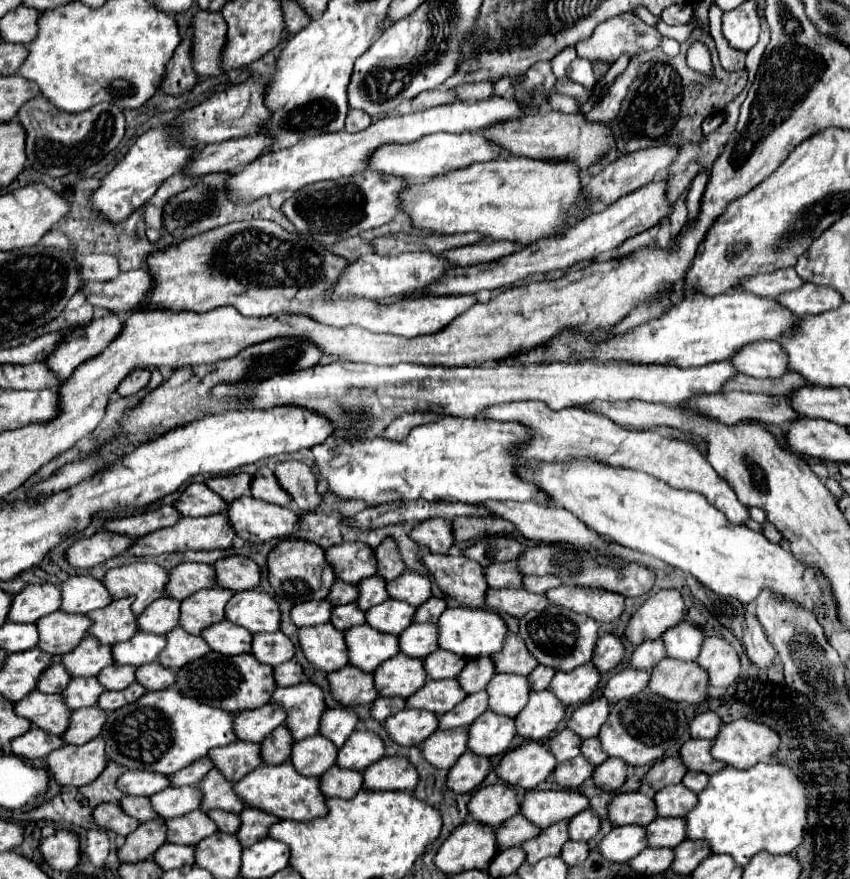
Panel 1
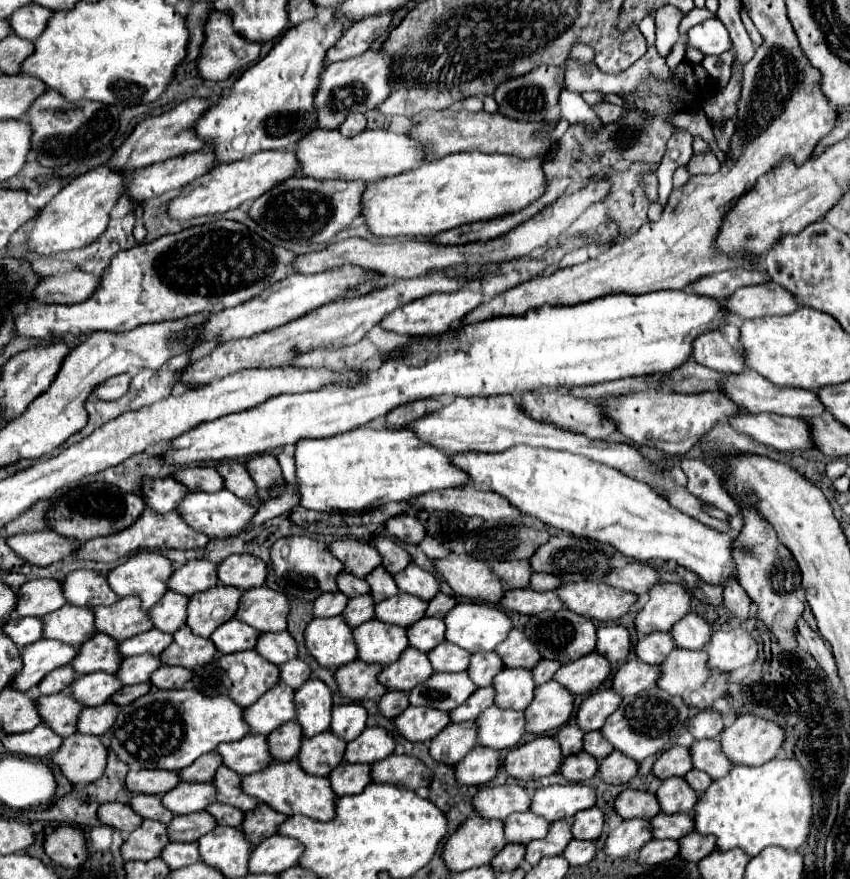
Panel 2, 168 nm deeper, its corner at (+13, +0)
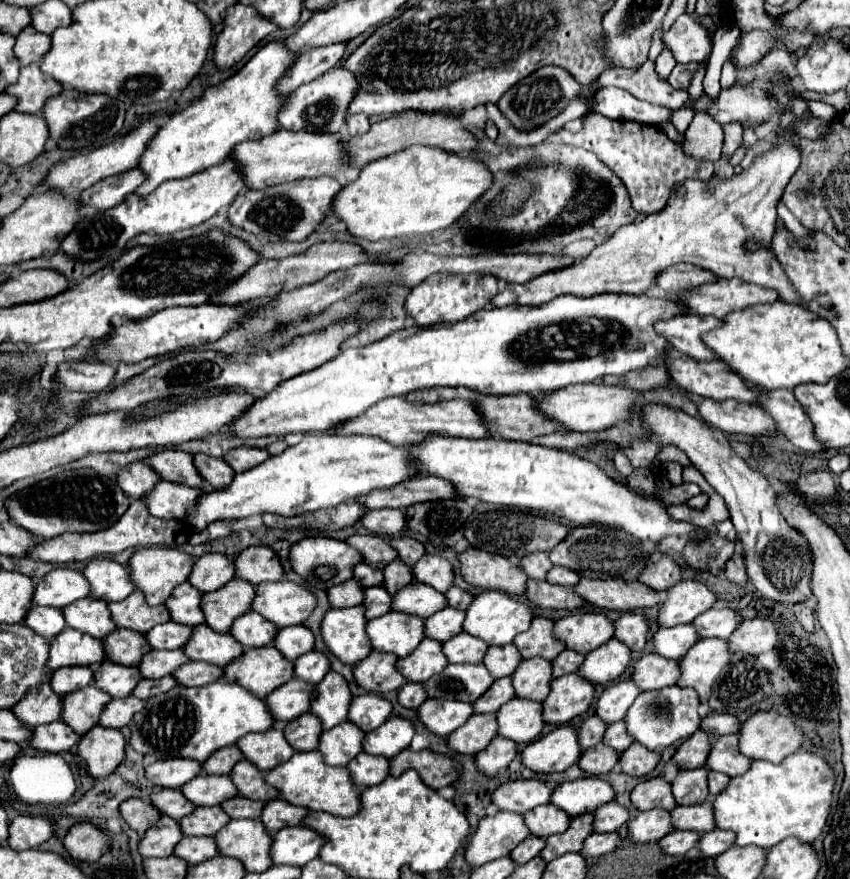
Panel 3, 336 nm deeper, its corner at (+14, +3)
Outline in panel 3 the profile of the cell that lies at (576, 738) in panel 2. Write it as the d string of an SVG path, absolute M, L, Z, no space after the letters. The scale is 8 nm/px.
M591 716L591 718L583 720L583 722L581 722L581 726L579 726L579 730L577 730L577 738L579 738L581 750L585 750L585 748L591 748L591 746L599 744L599 742L601 742L601 738L603 738L605 728L607 728L607 724L605 724L605 722L601 722L597 716Z

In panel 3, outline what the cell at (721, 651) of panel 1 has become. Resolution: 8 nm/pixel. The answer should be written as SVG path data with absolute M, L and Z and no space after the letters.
M743 620L733 632L733 636L727 638L729 652L743 652L743 654L761 654L767 652L775 646L777 642L777 632L775 626L769 620Z

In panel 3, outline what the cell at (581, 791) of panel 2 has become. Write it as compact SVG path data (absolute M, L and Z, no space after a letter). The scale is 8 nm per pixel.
M585 776L573 782L563 782L551 792L553 806L567 812L571 818L593 812L597 806L613 800L613 788L609 782L597 776Z

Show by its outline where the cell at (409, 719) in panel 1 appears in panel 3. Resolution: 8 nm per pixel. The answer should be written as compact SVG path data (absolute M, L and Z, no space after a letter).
M425 700L417 708L417 720L431 734L447 736L473 714L471 704L457 700Z

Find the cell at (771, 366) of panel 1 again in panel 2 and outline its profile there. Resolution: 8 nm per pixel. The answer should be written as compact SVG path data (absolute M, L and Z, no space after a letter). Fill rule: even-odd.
M724 323L714 331L698 335L692 343L692 359L720 373L722 371L742 373L744 363L742 363L742 353L738 351L738 325ZM722 367L734 367L734 369L722 369Z

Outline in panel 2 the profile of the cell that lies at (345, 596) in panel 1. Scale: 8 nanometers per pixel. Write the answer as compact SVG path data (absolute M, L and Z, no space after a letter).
M342 571L342 575L338 575L338 589L342 589L342 593L346 593L348 597L358 597L358 595L364 595L364 593L370 593L370 585L352 575L352 573L346 573Z

